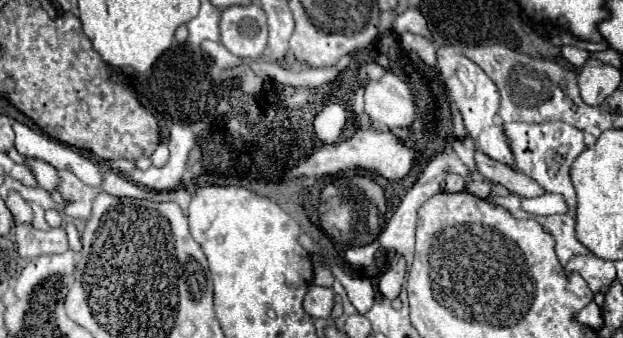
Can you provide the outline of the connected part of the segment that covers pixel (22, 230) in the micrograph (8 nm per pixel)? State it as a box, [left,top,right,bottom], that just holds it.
[16,223,68,259]

